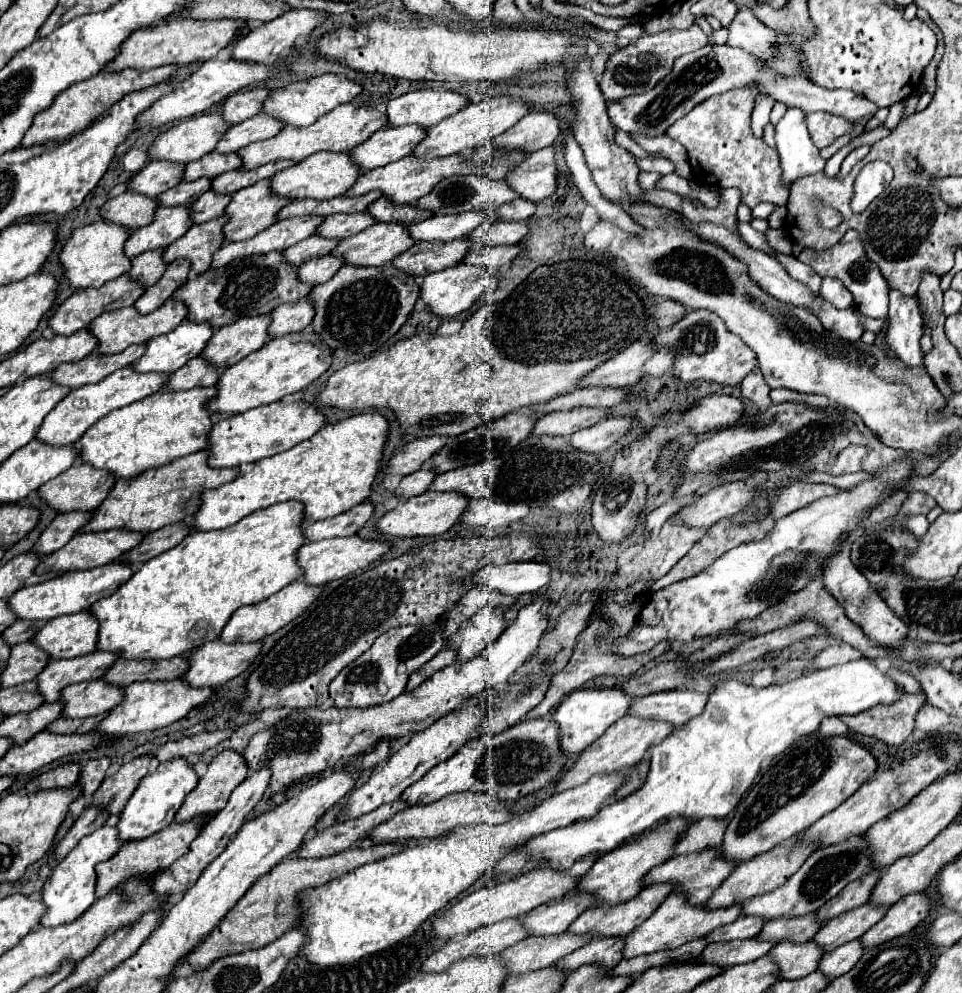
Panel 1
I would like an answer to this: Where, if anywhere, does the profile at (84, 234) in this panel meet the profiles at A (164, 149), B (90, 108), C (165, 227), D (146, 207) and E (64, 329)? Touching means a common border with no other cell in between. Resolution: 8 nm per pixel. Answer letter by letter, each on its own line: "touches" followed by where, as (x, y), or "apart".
A: apart
B: apart
C: touches (125, 245)
D: touches (117, 223)
E: touches (101, 285)

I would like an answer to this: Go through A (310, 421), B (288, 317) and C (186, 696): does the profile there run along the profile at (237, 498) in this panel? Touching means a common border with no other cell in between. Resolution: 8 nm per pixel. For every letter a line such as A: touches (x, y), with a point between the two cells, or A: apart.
A: touches (288, 448)
B: apart
C: apart

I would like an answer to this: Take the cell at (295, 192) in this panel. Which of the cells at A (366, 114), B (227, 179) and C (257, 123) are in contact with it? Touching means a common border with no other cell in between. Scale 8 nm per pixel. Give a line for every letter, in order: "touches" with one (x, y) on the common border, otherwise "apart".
A: touches (321, 151)
B: touches (282, 170)
C: apart

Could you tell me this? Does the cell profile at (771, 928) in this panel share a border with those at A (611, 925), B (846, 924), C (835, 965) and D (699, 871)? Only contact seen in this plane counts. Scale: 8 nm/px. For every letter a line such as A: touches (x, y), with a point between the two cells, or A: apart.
A: apart
B: touches (818, 931)
C: apart
D: apart

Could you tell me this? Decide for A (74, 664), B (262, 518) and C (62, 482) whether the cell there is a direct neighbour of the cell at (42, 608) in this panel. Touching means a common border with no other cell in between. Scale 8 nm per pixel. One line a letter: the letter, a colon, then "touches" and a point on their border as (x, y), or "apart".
A: apart
B: touches (112, 593)
C: apart

